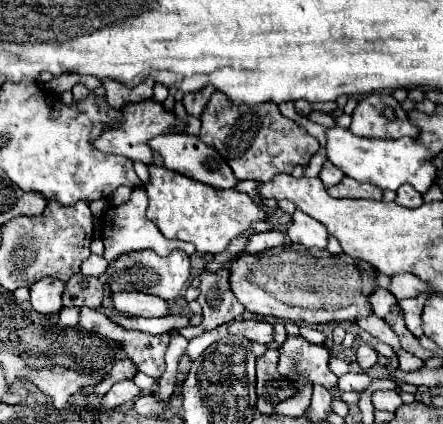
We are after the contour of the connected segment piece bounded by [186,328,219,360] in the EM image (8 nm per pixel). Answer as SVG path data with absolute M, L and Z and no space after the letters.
M219 328L203 333L189 341L187 354L196 360L211 344L219 340Z

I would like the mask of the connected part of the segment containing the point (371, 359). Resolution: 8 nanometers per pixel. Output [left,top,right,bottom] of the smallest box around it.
[357,344,379,370]

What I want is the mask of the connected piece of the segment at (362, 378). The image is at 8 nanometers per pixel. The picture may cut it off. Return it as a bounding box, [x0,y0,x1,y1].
[339,370,373,392]

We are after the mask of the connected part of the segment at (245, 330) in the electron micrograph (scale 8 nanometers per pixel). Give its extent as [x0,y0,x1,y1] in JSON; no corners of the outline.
[227,320,273,344]

